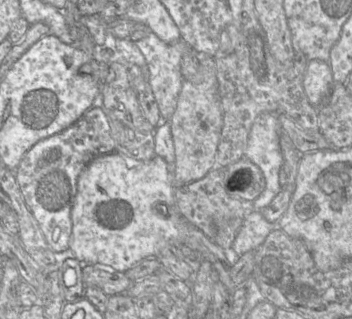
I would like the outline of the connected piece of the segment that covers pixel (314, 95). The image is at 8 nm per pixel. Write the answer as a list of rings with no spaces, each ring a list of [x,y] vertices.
[[[319,59],[308,60],[302,83],[310,104],[319,107],[334,84],[328,62]]]

